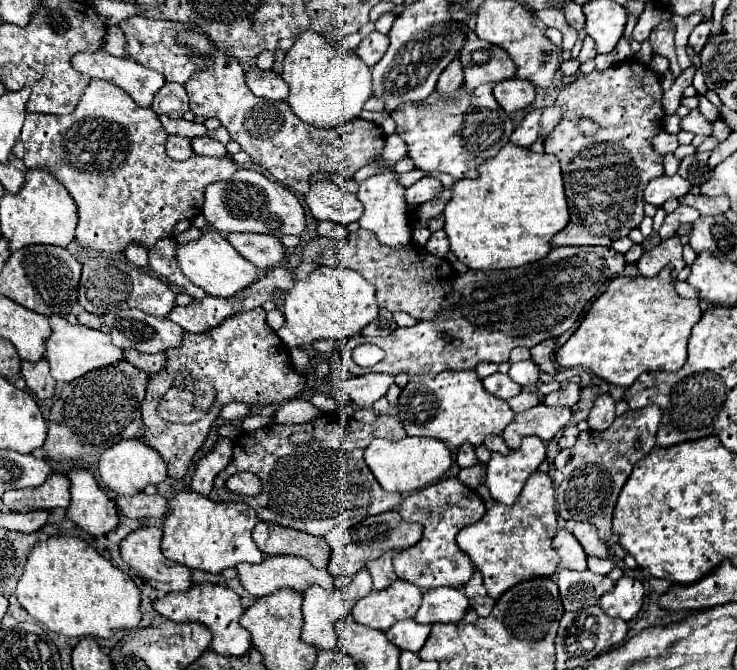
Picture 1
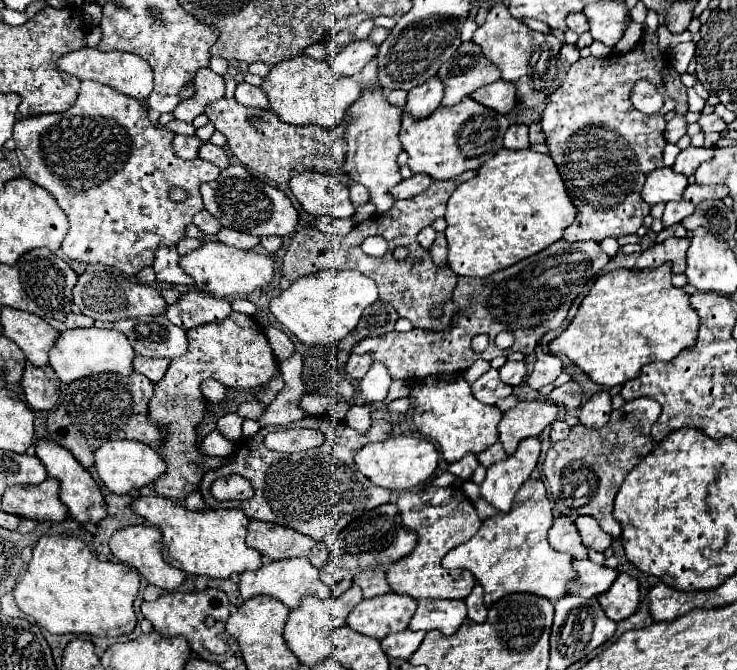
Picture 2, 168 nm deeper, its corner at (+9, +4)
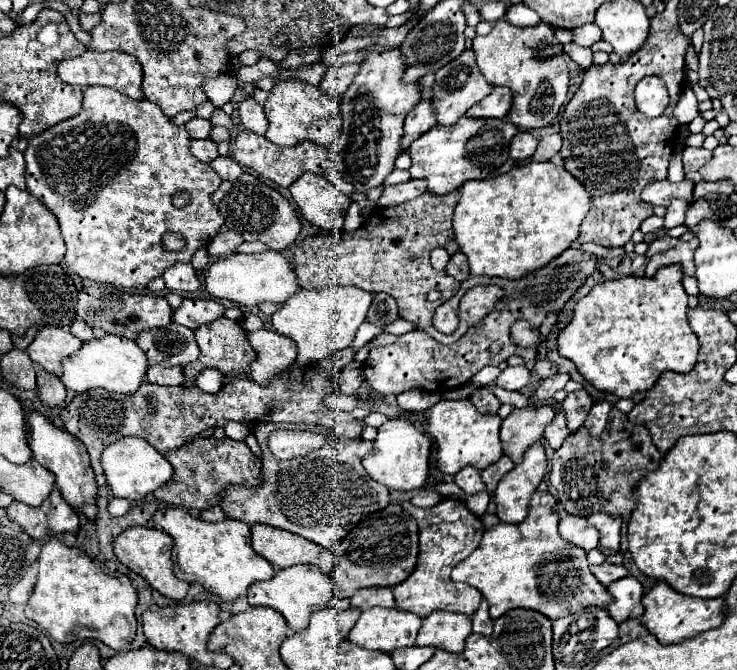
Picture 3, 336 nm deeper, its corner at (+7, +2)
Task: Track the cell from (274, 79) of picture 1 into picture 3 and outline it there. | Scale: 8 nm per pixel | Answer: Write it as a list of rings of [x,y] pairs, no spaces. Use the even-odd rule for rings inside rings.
[[[247,96],[245,100],[239,102],[239,118],[241,118],[241,124],[255,132],[255,134],[265,134],[267,132],[267,116],[265,116],[265,110],[261,104],[257,104],[251,96]]]

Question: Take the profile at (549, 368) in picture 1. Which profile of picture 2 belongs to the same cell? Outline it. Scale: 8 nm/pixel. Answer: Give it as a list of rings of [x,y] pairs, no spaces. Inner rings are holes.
[[[537,346],[535,350],[537,354],[537,362],[535,362],[535,368],[533,372],[529,374],[527,378],[527,384],[533,388],[533,390],[539,390],[543,388],[545,384],[551,384],[555,382],[555,378],[563,372],[563,364],[557,356],[549,354],[549,352],[543,352],[541,346]]]

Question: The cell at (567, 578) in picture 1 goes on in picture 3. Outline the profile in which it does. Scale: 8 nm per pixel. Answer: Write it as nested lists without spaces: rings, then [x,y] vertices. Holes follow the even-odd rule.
[[[603,562],[603,564],[599,564],[599,566],[589,566],[589,570],[591,570],[591,574],[593,574],[603,586],[609,586],[611,582],[615,582],[615,580],[627,576],[627,570],[625,570],[623,566],[613,566],[613,564],[609,564],[609,562]]]

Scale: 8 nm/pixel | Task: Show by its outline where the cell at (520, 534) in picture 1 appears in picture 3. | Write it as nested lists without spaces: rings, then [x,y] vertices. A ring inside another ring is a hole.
[[[535,492],[527,518],[519,524],[499,522],[485,530],[479,548],[453,568],[451,578],[475,586],[487,598],[493,620],[513,608],[531,608],[551,620],[573,614],[589,604],[607,608],[611,596],[589,572],[585,550],[565,542],[557,532],[557,522],[555,498],[549,492]]]

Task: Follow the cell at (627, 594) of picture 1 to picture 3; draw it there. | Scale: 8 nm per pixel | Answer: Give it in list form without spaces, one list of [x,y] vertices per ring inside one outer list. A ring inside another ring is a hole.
[[[625,576],[623,580],[617,580],[615,584],[611,584],[607,588],[607,592],[613,598],[607,612],[615,622],[623,622],[623,620],[629,620],[629,618],[643,616],[643,612],[645,612],[645,608],[641,604],[643,586],[637,578]]]

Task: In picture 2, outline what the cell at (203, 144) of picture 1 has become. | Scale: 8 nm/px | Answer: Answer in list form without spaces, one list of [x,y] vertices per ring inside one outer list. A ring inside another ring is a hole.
[[[205,142],[199,150],[199,158],[207,160],[207,162],[213,162],[215,166],[219,166],[221,170],[225,170],[229,166],[229,160],[227,160],[227,154],[223,148],[219,146],[213,146],[211,142]]]

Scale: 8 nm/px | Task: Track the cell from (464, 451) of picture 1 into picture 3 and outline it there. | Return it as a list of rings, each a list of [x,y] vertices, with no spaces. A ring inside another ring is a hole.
[[[463,468],[455,474],[455,484],[465,492],[465,494],[477,494],[485,488],[483,480],[481,480],[481,472],[477,468]]]

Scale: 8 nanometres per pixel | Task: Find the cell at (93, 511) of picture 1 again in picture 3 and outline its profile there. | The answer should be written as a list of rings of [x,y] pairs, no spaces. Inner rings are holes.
[[[33,412],[27,416],[27,438],[29,446],[33,452],[33,458],[47,470],[55,474],[55,486],[61,490],[63,500],[71,504],[75,510],[83,508],[85,504],[95,504],[97,502],[97,482],[95,474],[89,464],[89,454],[85,450],[85,444],[79,442],[75,436],[71,436],[65,430],[55,428],[45,416]]]

